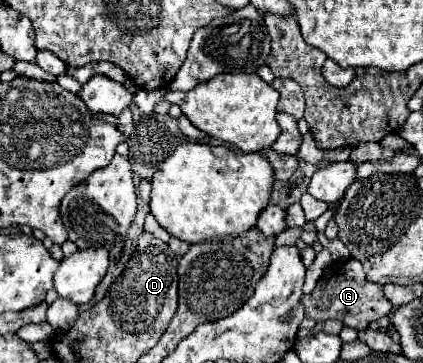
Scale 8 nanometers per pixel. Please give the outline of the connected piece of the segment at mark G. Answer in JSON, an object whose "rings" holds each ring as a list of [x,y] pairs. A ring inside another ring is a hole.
{"rings":[[[348,259],[342,269],[326,269],[322,277],[318,279],[316,289],[310,295],[302,297],[302,303],[306,307],[306,315],[314,321],[328,321],[336,319],[342,321],[348,327],[354,327],[358,331],[366,329],[368,323],[376,321],[378,317],[384,317],[390,313],[392,303],[384,297],[382,287],[378,283],[368,283],[366,275],[362,271],[360,261]]]}

